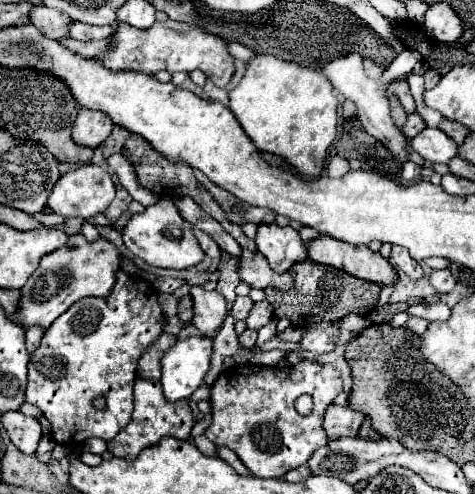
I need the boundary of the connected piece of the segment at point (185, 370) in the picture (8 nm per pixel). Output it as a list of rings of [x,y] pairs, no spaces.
[[[208,337],[178,339],[160,359],[162,389],[166,399],[188,399],[210,369],[212,341]]]

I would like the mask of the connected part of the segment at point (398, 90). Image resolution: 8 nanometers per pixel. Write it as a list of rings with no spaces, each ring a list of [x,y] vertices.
[[[394,81],[394,83],[390,83],[388,95],[390,95],[390,93],[394,93],[394,95],[400,99],[402,107],[406,109],[406,113],[414,113],[414,111],[416,111],[416,105],[414,105],[414,99],[412,99],[412,95],[410,95],[410,87],[408,87],[406,81]]]

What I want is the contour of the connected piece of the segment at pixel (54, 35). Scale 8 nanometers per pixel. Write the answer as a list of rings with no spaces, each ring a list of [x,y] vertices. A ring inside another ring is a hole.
[[[44,5],[34,7],[32,11],[32,25],[36,25],[46,37],[50,39],[68,39],[68,27],[72,19],[66,13],[60,13],[58,9],[48,9]]]

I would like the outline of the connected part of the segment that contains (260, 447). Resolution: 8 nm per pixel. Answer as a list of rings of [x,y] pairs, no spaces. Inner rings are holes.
[[[302,359],[294,367],[228,367],[212,385],[212,423],[206,429],[206,437],[214,445],[230,447],[254,477],[284,477],[292,467],[306,463],[316,449],[328,443],[322,421],[328,405],[340,391],[340,371],[330,363],[318,363],[314,359]],[[304,393],[314,401],[308,417],[302,417],[294,409],[294,401]]]

